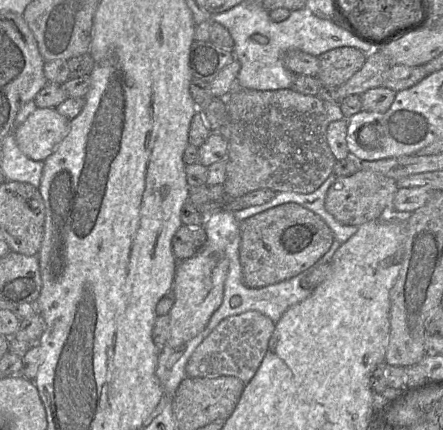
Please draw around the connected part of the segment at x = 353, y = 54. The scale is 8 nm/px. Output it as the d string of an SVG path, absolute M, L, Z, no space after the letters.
M339 47L318 57L317 77L323 86L339 87L347 82L365 63L365 54L354 47Z

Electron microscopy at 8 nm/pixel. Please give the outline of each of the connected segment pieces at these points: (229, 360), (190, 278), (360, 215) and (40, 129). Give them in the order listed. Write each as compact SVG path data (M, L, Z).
M254 310L223 319L194 350L186 365L187 378L234 376L247 384L263 361L274 328L269 317Z
M203 246L192 257L179 260L172 286L174 303L169 312L170 333L166 345L180 348L202 332L223 301L223 287L229 267L225 254L218 248Z
M359 169L350 176L335 178L325 195L324 207L339 223L358 227L381 216L389 216L389 205L397 190L394 179Z
M37 108L24 123L15 127L13 135L19 150L26 157L34 161L45 161L67 133L69 122L68 119L61 116L54 108Z

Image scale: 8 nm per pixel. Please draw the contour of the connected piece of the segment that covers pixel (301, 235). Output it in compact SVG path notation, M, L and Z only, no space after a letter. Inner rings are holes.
M294 202L283 203L239 222L239 257L242 280L248 288L261 288L290 279L314 265L331 248L332 230L314 212Z

